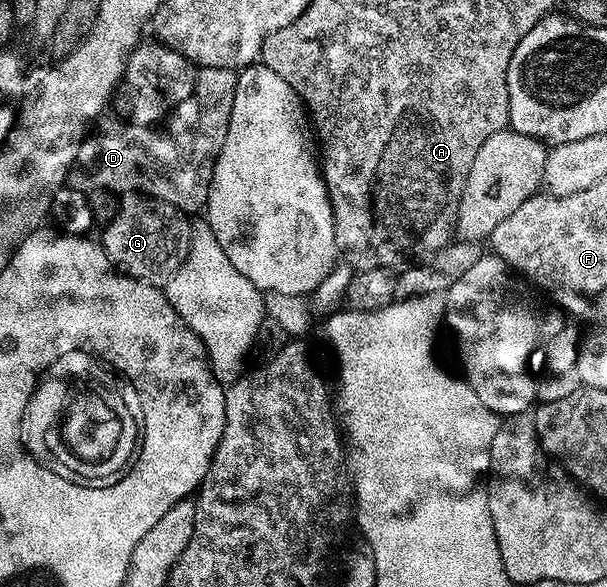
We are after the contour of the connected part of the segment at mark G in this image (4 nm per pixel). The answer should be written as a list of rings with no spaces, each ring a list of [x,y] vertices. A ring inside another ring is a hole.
[[[125,193],[117,203],[117,214],[103,226],[102,244],[112,264],[129,277],[137,277],[147,285],[163,287],[180,270],[192,245],[192,225],[189,218],[176,205],[166,203],[157,197],[147,197],[144,193]]]

